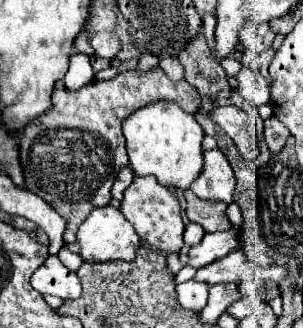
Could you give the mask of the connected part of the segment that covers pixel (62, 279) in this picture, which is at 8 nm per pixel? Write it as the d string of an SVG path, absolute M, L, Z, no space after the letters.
M54 255L44 261L44 265L32 275L30 283L42 295L56 295L62 299L76 299L80 295L80 281L76 273L68 271Z

